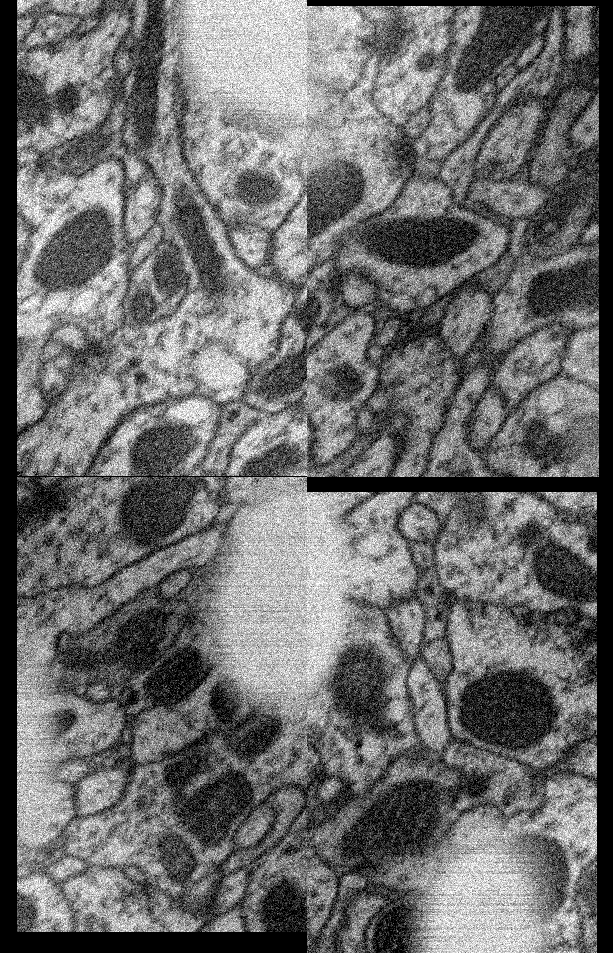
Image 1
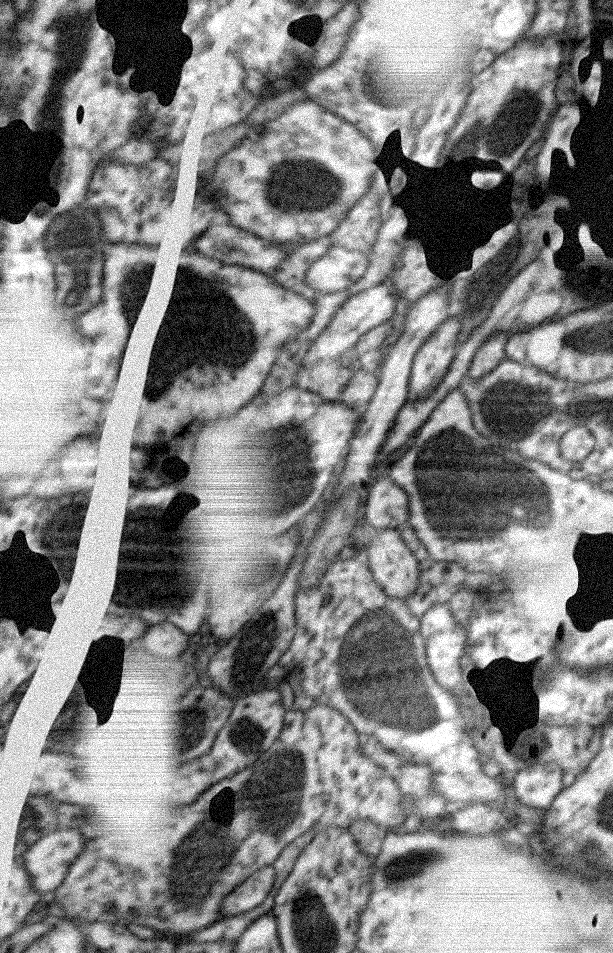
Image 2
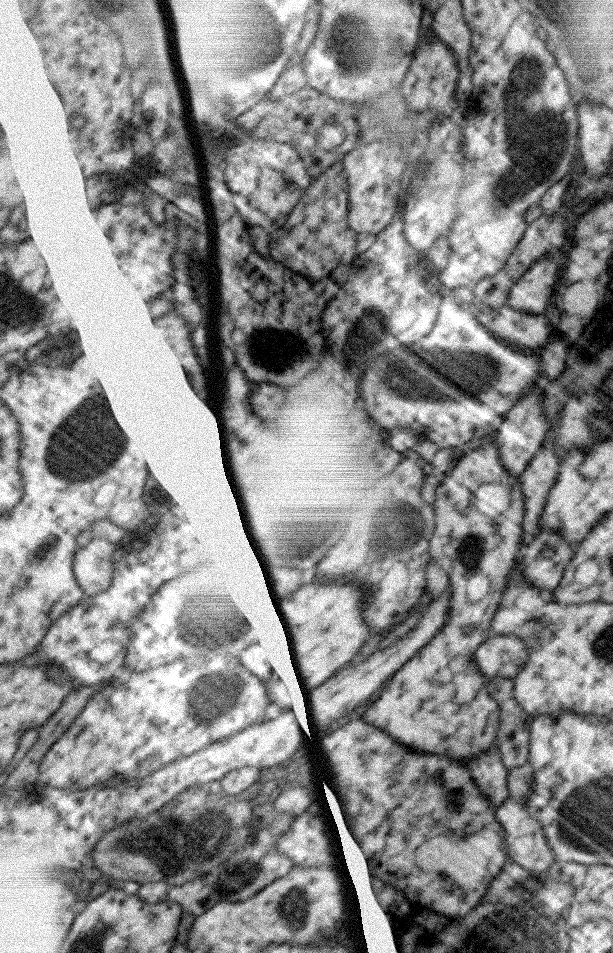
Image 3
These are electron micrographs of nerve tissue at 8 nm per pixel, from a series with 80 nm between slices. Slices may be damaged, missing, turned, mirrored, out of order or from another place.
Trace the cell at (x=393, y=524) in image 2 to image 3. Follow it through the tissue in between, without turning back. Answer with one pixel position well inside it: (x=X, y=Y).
(x=502, y=657)

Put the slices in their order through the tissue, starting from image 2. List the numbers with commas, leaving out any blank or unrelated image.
2, 1, 3

